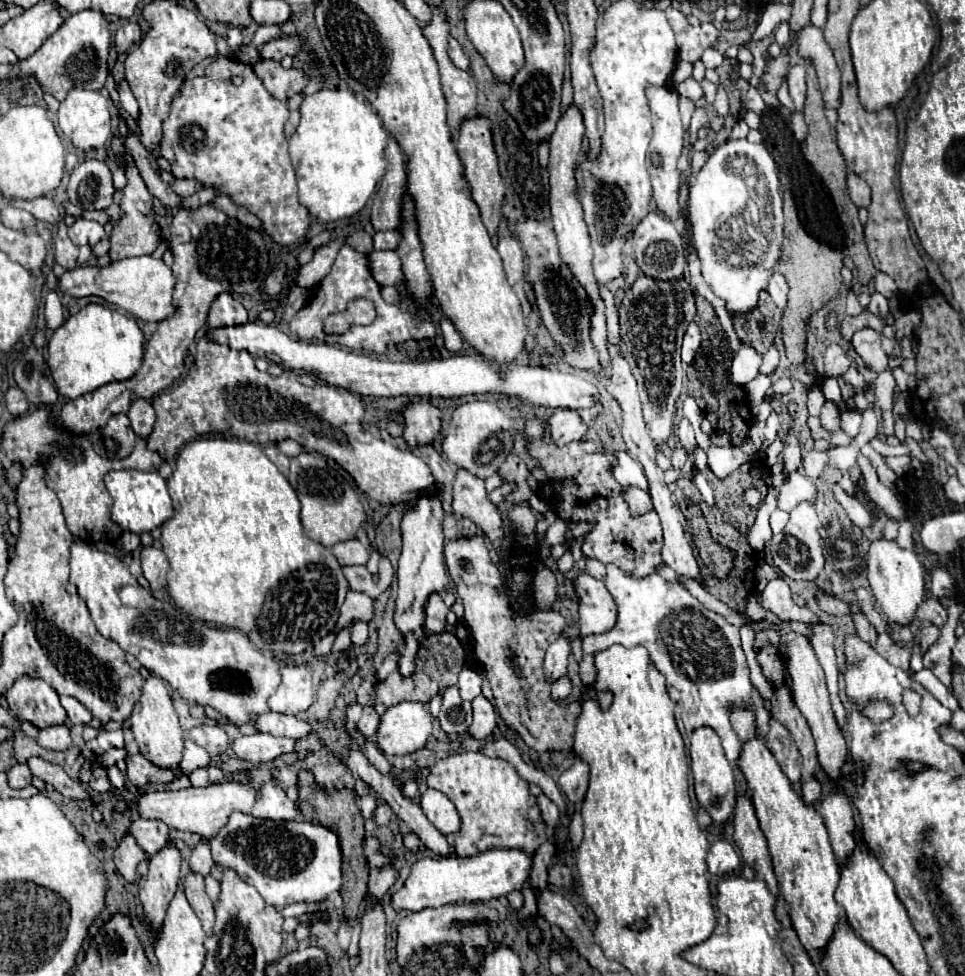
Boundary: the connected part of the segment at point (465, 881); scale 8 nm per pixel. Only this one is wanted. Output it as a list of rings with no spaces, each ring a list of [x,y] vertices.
[[[516,849],[484,851],[474,857],[440,857],[420,859],[414,863],[404,887],[392,895],[392,907],[402,911],[420,911],[426,907],[440,907],[456,901],[490,901],[514,889],[522,889],[532,869],[532,855]]]

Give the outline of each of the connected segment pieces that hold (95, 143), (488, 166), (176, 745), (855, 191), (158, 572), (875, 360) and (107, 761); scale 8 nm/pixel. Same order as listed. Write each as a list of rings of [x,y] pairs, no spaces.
[[[72,89],[68,93],[68,97],[60,103],[58,125],[76,149],[88,151],[88,149],[104,147],[112,139],[112,119],[110,119],[110,111],[108,111],[108,99],[102,95],[102,91]]]
[[[476,117],[476,119],[468,119],[462,123],[460,131],[458,131],[458,141],[456,141],[456,153],[464,165],[464,177],[468,181],[468,187],[470,187],[470,195],[472,195],[472,201],[478,205],[480,209],[480,217],[488,229],[490,235],[496,233],[498,229],[498,223],[500,223],[500,207],[504,203],[504,181],[498,173],[498,159],[496,159],[496,153],[494,153],[494,147],[492,147],[492,133],[490,133],[490,119],[484,119],[484,117]]]
[[[148,677],[144,681],[144,687],[142,687],[142,697],[140,701],[136,703],[134,711],[132,711],[132,717],[128,719],[128,725],[134,733],[134,739],[140,747],[140,753],[150,761],[150,763],[156,763],[158,767],[164,767],[164,769],[172,769],[176,771],[180,767],[180,761],[182,761],[182,749],[184,749],[184,731],[178,723],[178,715],[172,707],[172,699],[168,695],[168,689],[166,689],[166,683],[160,679],[160,677]]]
[[[848,173],[848,195],[856,207],[868,207],[870,205],[870,187],[864,179],[860,179],[854,173]]]
[[[142,547],[142,573],[148,579],[152,589],[166,587],[166,575],[168,575],[168,559],[164,551],[156,547]]]
[[[860,329],[852,337],[852,345],[860,359],[872,369],[874,373],[882,373],[888,367],[888,357],[880,345],[880,333],[874,329]]]
[[[112,748],[101,755],[101,765],[106,768],[116,765],[118,761],[125,760],[127,755],[128,754],[124,748]]]

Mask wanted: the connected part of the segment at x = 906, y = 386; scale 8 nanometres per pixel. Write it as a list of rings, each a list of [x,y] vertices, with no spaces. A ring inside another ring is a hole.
[[[894,367],[894,369],[892,369],[892,375],[894,375],[896,385],[898,385],[900,391],[914,391],[914,387],[918,385],[918,377],[904,373],[900,367]]]

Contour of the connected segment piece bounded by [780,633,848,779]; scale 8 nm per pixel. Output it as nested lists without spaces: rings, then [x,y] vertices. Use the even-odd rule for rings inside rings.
[[[788,633],[780,639],[780,647],[782,647],[782,653],[786,657],[786,667],[788,667],[788,673],[790,673],[790,679],[792,679],[794,703],[802,711],[802,715],[806,717],[806,721],[810,725],[810,731],[816,739],[818,761],[820,761],[822,769],[832,779],[838,779],[838,777],[842,777],[840,767],[848,759],[848,747],[846,747],[846,741],[844,741],[842,733],[838,731],[838,725],[836,725],[836,719],[834,719],[834,713],[832,713],[832,707],[830,707],[824,669],[820,667],[818,659],[816,659],[816,653],[814,653],[814,647],[812,647],[808,637],[804,637],[800,633]]]

